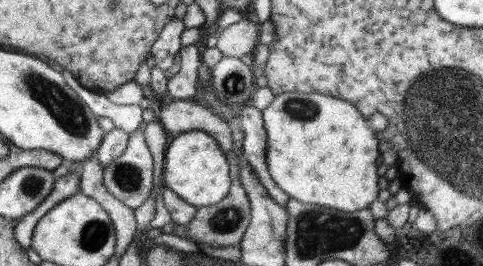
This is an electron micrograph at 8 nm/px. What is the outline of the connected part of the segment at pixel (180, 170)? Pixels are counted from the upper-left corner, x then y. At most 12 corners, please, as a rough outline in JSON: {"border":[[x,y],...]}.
{"border":[[208,133],[170,139],[162,182],[194,207],[228,195],[233,165]]}

